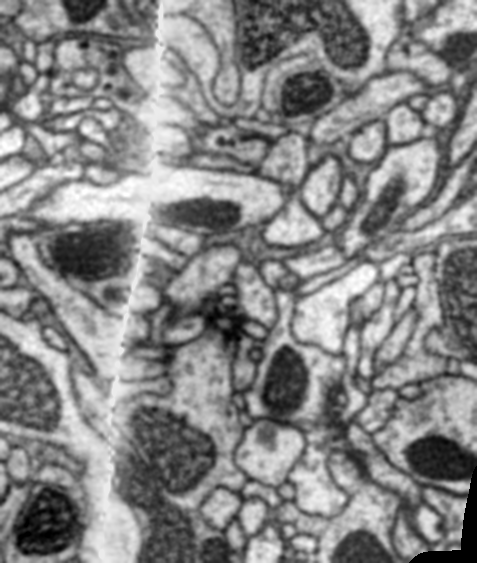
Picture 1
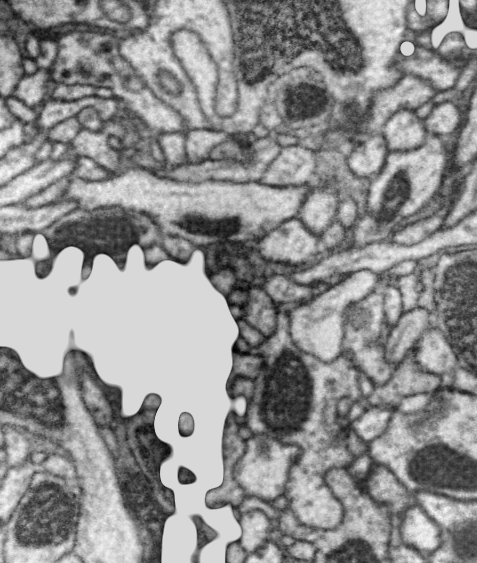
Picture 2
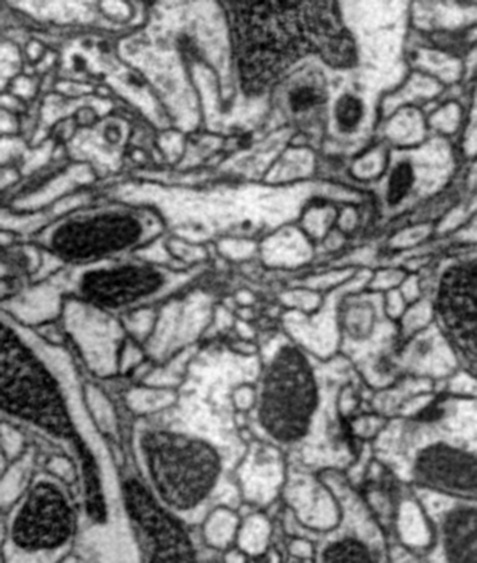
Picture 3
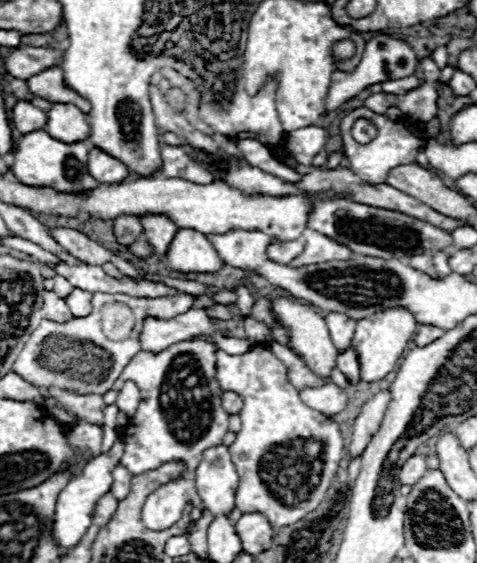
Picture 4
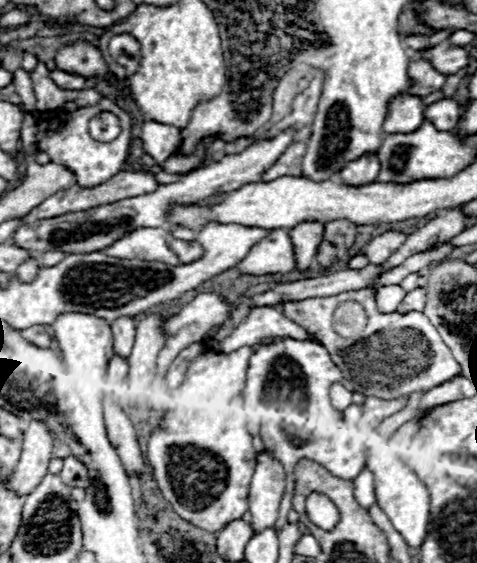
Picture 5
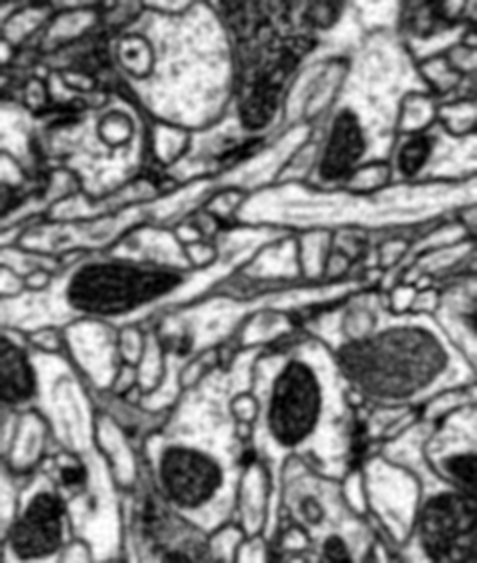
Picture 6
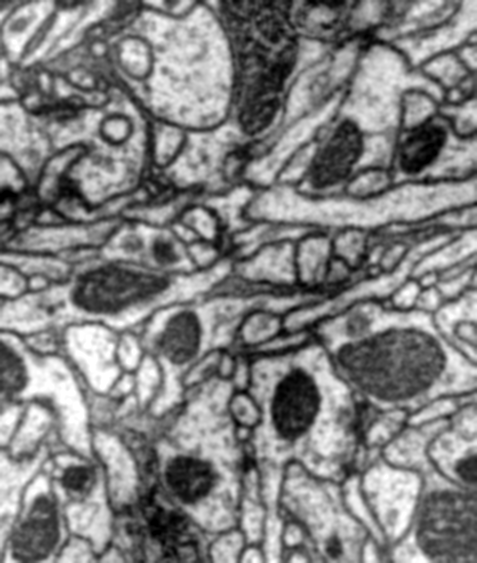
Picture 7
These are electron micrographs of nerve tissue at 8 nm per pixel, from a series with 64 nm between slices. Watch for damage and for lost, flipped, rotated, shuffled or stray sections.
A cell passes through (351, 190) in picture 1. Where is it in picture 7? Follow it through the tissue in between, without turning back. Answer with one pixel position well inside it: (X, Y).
(351, 244)

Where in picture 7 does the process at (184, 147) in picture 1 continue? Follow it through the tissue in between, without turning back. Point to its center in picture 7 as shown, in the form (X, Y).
(167, 139)

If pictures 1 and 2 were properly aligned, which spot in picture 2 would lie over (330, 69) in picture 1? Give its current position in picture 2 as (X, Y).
(329, 79)

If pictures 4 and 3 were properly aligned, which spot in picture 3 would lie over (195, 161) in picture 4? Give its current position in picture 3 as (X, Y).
(281, 161)

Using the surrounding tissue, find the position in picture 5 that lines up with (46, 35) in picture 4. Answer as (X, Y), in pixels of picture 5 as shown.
(420, 33)

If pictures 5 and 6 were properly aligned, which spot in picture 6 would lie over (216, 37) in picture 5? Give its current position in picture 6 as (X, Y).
(226, 39)

